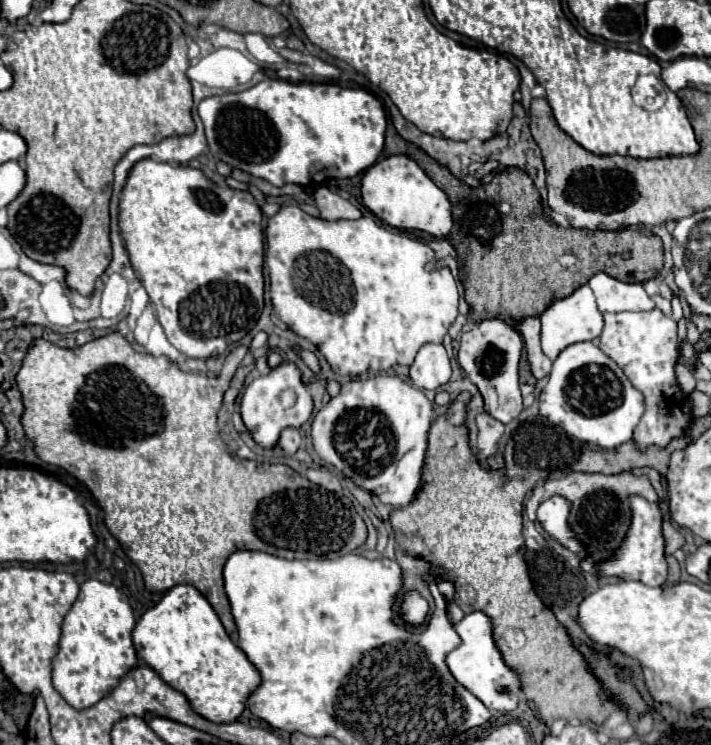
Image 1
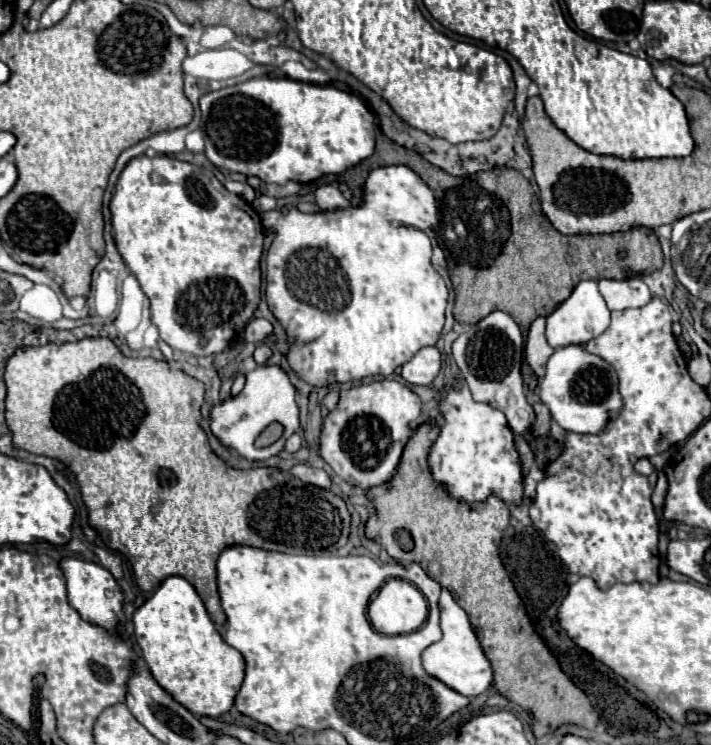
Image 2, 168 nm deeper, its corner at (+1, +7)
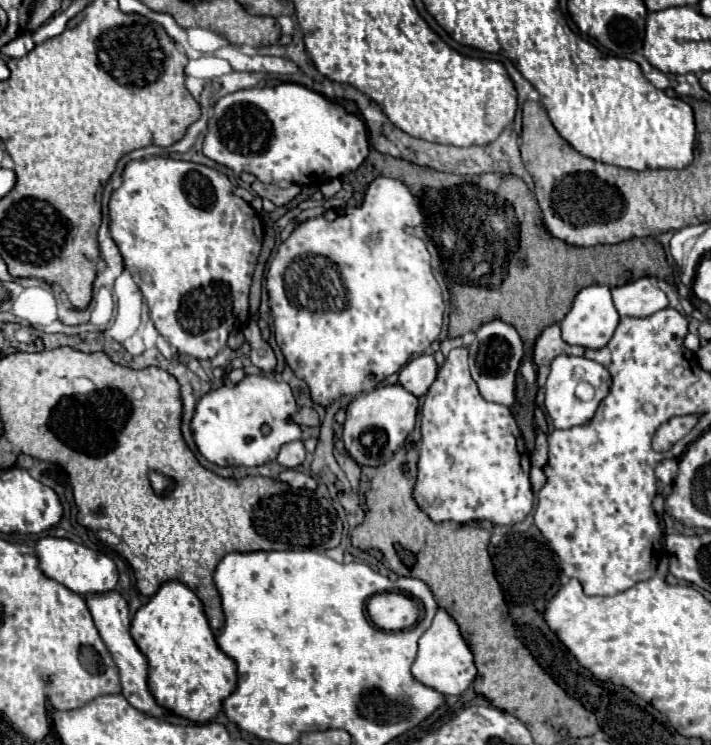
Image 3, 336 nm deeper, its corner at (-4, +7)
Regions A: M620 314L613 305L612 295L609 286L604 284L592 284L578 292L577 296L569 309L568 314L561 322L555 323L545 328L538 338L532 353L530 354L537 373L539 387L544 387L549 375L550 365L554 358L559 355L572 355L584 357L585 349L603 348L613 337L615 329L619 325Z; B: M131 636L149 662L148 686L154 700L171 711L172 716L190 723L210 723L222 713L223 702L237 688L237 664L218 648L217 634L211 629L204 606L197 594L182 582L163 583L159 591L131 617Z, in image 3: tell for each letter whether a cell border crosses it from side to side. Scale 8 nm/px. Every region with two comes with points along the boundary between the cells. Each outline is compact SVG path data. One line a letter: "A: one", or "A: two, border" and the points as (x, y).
A: two, border (558, 322), (564, 341), (586, 348)
B: one

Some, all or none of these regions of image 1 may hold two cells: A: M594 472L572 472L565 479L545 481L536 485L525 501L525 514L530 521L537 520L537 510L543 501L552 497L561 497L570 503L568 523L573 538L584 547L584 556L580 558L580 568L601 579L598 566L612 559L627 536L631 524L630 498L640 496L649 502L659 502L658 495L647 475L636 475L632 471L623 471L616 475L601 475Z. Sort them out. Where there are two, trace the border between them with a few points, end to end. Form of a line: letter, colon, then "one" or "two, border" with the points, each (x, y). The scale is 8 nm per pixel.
A: one

